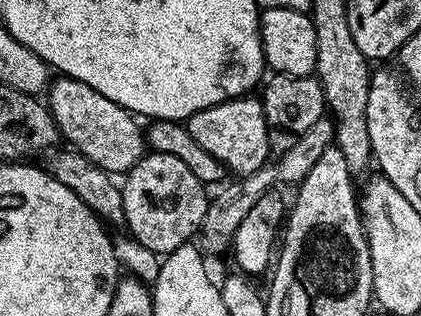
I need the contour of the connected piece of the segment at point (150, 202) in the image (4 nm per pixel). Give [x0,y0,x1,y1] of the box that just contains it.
[122,151,210,255]

